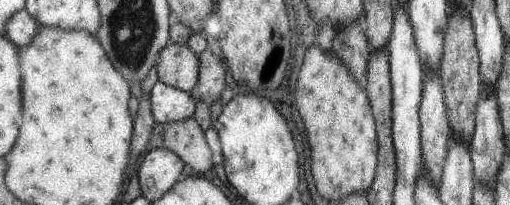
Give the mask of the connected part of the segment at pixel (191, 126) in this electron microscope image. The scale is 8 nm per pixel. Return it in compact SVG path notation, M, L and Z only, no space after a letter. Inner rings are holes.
M191 117L171 123L154 122L145 152L155 148L165 148L175 152L197 173L203 173L211 167L211 153L205 143L200 125Z

